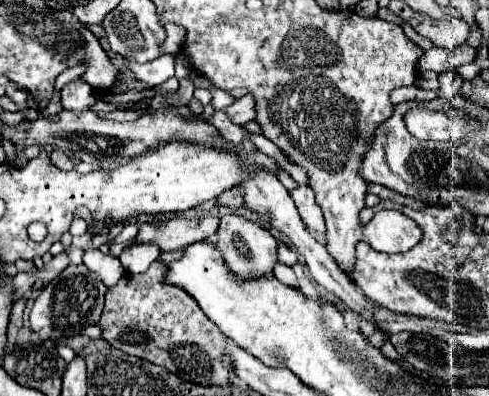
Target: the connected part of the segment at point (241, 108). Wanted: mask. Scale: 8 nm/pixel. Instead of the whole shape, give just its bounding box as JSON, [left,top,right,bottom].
[225,96,253,124]

